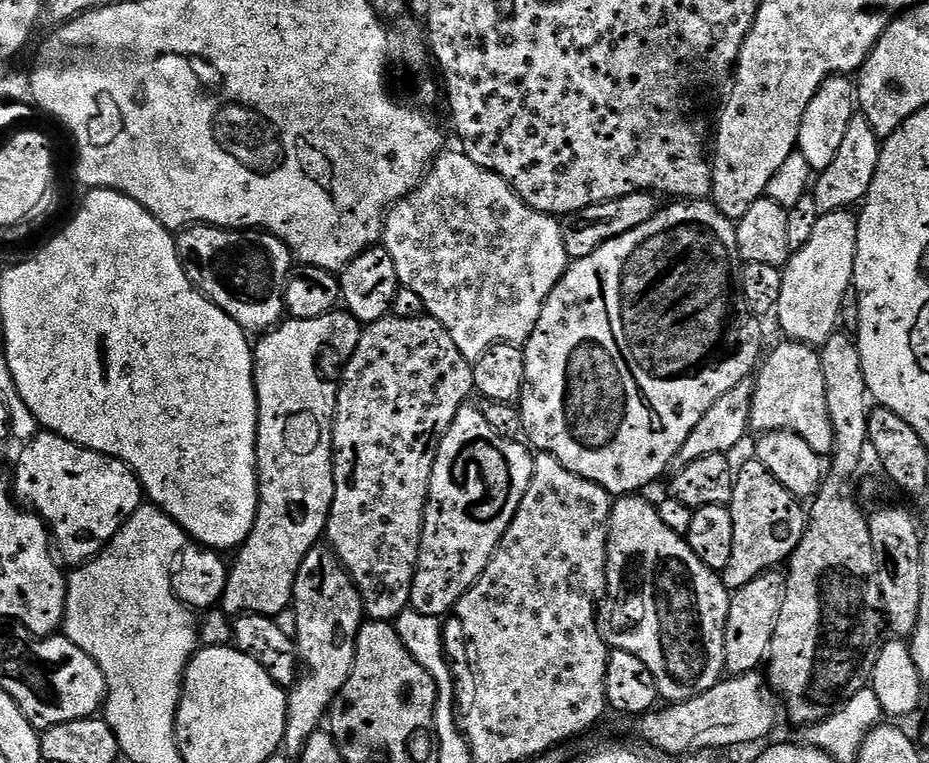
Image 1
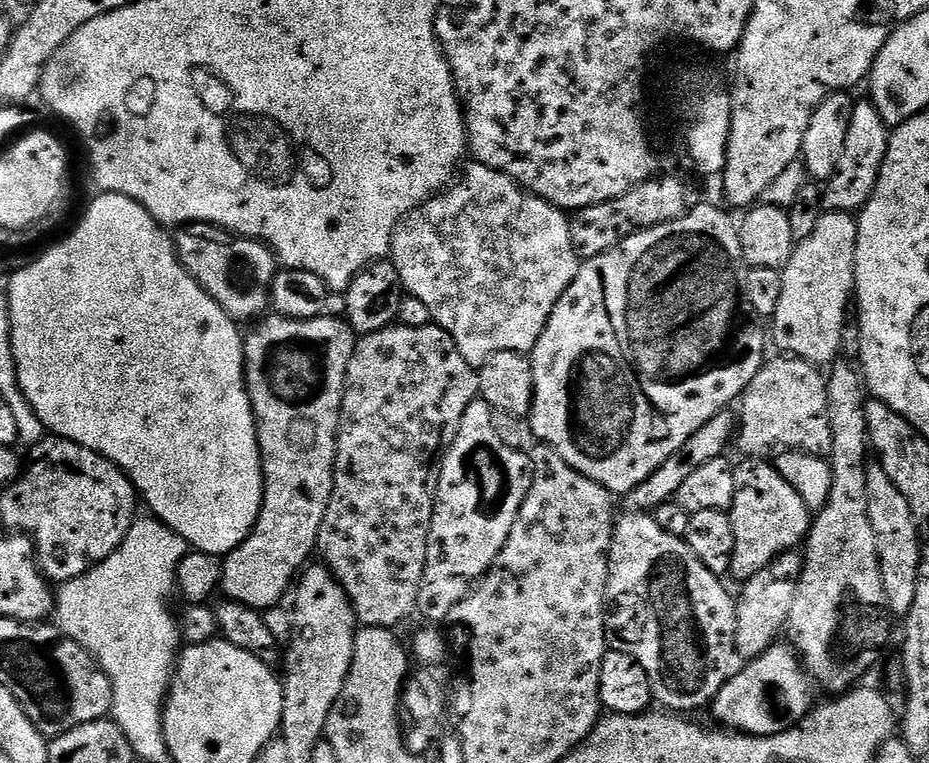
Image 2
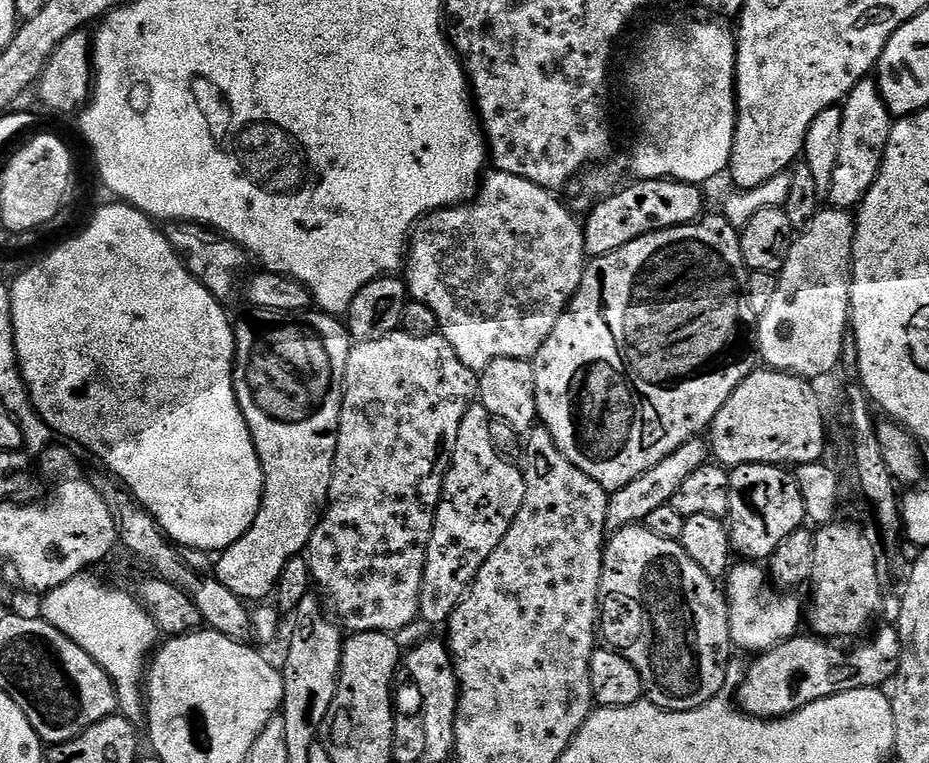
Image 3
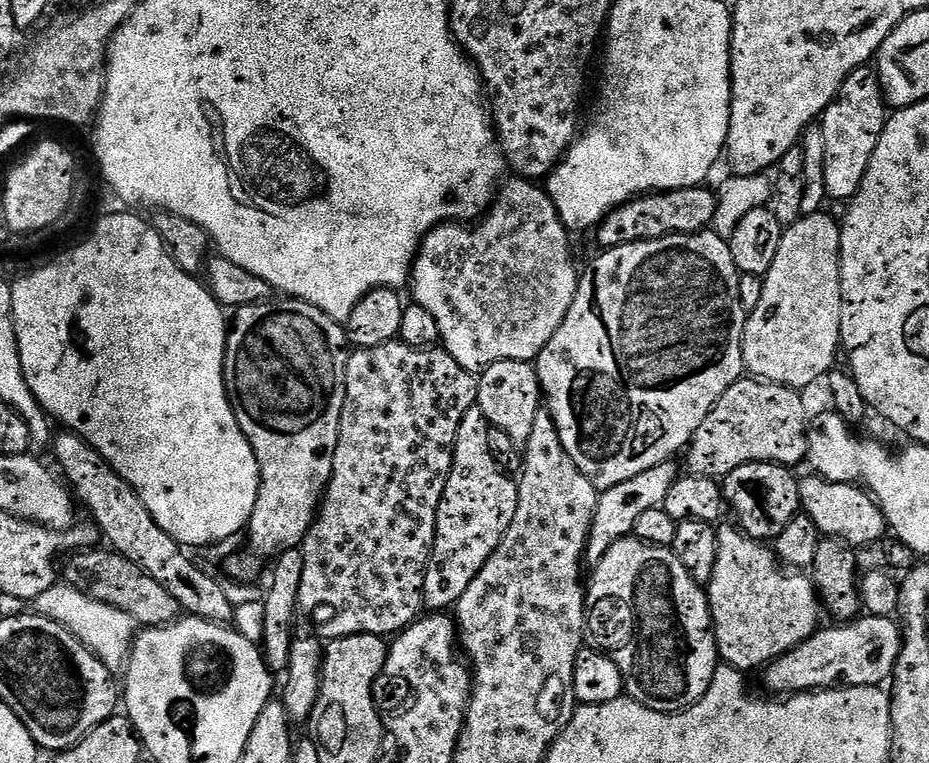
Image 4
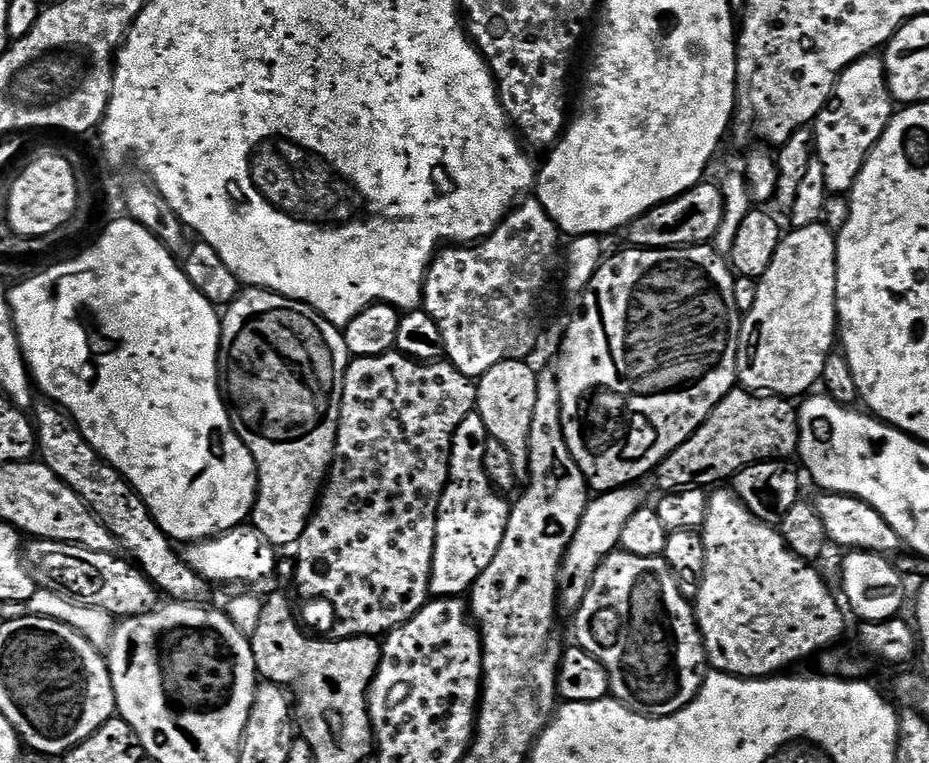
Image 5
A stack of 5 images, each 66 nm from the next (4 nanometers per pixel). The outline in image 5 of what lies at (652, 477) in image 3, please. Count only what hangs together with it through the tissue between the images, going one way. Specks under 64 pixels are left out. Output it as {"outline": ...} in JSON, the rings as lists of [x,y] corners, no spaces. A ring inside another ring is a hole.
{"outline":[[[640,486],[615,488],[609,492],[593,495],[588,501],[586,510],[582,514],[582,522],[578,522],[578,530],[560,567],[560,603],[559,607],[575,613],[580,603],[586,598],[586,590],[590,590],[590,582],[594,582],[594,574],[598,574],[598,566],[611,552],[617,551],[622,538],[622,530],[626,527],[632,515],[638,509],[645,507],[644,492]]]}

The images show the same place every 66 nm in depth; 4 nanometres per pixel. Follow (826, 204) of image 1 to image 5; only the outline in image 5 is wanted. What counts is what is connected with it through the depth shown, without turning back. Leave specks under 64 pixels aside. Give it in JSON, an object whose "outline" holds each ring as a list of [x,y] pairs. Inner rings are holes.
{"outline":[[[883,55],[863,56],[854,61],[838,78],[836,89],[828,104],[817,114],[814,121],[816,133],[815,159],[822,162],[822,174],[826,174],[829,193],[851,193],[862,166],[882,138],[894,115],[892,91],[888,89],[888,71]]]}

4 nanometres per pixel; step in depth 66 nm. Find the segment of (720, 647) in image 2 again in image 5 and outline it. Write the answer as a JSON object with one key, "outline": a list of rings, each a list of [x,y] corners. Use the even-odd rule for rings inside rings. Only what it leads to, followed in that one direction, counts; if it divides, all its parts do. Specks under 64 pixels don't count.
{"outline":[[[619,550],[611,552],[602,562],[602,566],[598,566],[598,574],[594,574],[594,582],[590,582],[590,590],[586,590],[586,598],[576,609],[574,619],[576,619],[575,647],[586,650],[591,656],[598,658],[598,662],[602,662],[602,666],[608,671],[608,677],[610,678],[608,691],[615,699],[622,701],[623,704],[631,705],[633,703],[632,696],[636,696],[637,702],[635,701],[635,703],[643,711],[653,716],[669,716],[678,710],[682,710],[694,700],[698,690],[704,685],[704,677],[709,671],[710,665],[708,655],[704,649],[704,639],[696,621],[696,610],[693,601],[682,594],[676,575],[673,574],[670,565],[664,561],[663,556],[642,558],[641,555],[630,552],[621,552]]]}

